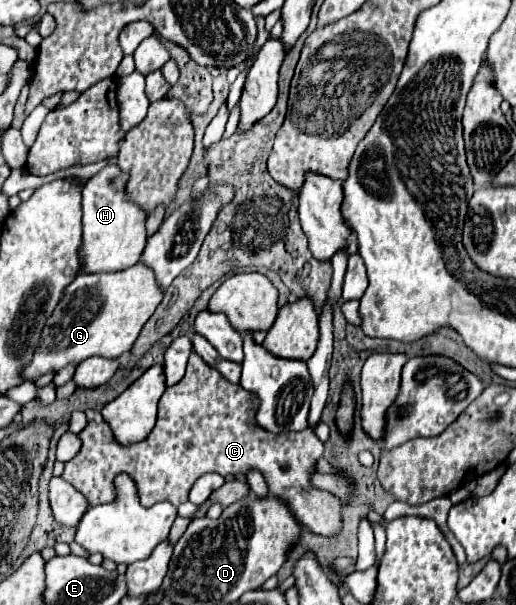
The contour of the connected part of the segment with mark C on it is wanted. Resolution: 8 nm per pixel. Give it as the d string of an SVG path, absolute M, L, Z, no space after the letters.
M190 354L184 378L178 384L168 386L164 390L164 394L158 402L156 426L142 442L132 444L132 446L122 446L122 444L114 442L112 430L108 428L108 422L102 418L102 414L98 410L86 410L88 424L80 432L82 448L72 460L68 460L64 464L62 480L72 484L88 500L90 506L96 506L96 504L114 500L112 480L116 474L126 472L136 480L136 484L140 488L140 498L144 500L144 506L154 506L158 502L170 502L174 506L180 506L188 500L188 494L190 494L190 488L194 486L194 482L206 472L218 472L222 476L228 476L228 474L246 474L250 470L258 470L258 472L262 472L264 480L268 484L270 496L284 500L288 504L288 508L292 510L292 514L306 528L310 528L312 532L322 534L322 536L336 534L342 524L340 522L340 502L330 492L316 490L308 482L310 474L314 472L314 462L324 452L322 442L316 438L316 434L310 428L306 428L302 432L280 432L280 434L260 428L256 424L258 406L260 406L260 398L254 392L240 388L240 384L228 382L216 368L206 364L198 354Z

